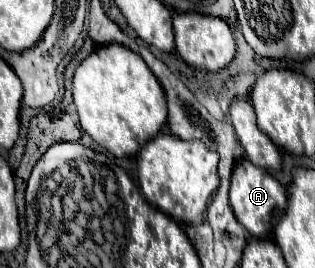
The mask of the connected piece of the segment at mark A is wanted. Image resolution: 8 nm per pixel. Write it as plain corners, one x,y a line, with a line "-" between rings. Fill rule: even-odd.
240,160
230,180
230,206
238,222
256,238
270,236
274,228
274,212
286,208
286,188
272,178
266,170
254,166
248,160

